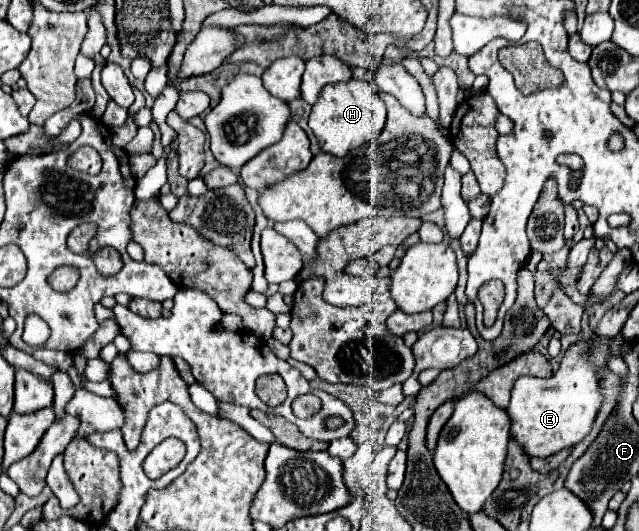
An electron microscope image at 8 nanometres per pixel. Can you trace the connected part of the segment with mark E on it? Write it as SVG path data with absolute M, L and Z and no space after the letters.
M589 338L587 342L581 340L565 352L555 376L517 378L507 414L511 418L511 440L515 440L529 458L549 458L563 448L571 448L589 434L597 410L601 408L597 372L607 366L607 352L609 340L605 338Z

